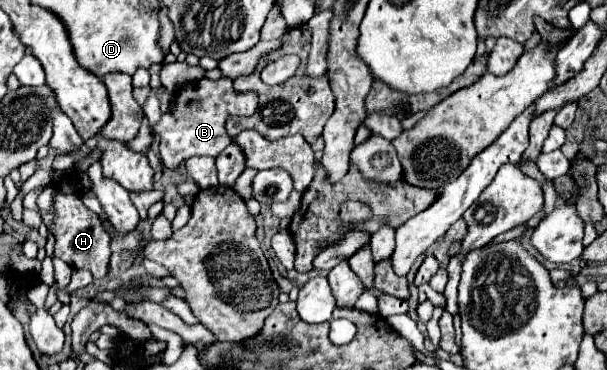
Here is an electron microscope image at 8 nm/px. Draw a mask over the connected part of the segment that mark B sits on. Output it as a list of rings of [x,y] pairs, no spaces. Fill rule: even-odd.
[[[201,80],[189,84],[177,92],[177,108],[171,114],[163,114],[161,122],[155,126],[153,134],[161,140],[161,160],[163,166],[175,170],[191,156],[217,156],[229,144],[231,138],[225,130],[225,120],[233,114],[251,116],[257,108],[257,94],[245,92],[235,94],[231,80]]]

